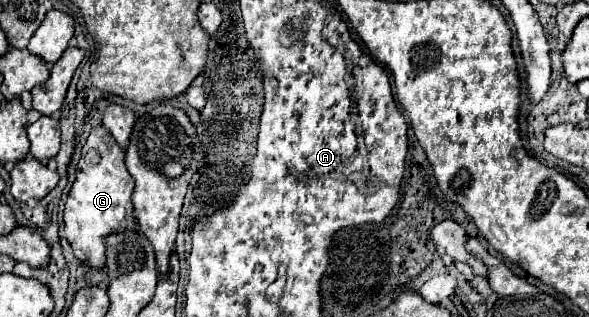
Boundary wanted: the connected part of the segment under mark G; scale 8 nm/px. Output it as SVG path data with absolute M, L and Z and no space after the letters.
M104 126L94 128L82 150L82 158L76 168L76 180L64 208L66 238L74 250L74 256L80 262L92 268L104 268L106 236L118 230L136 228L130 200L132 190L134 182L124 166L124 150L116 146L116 140L108 134Z

